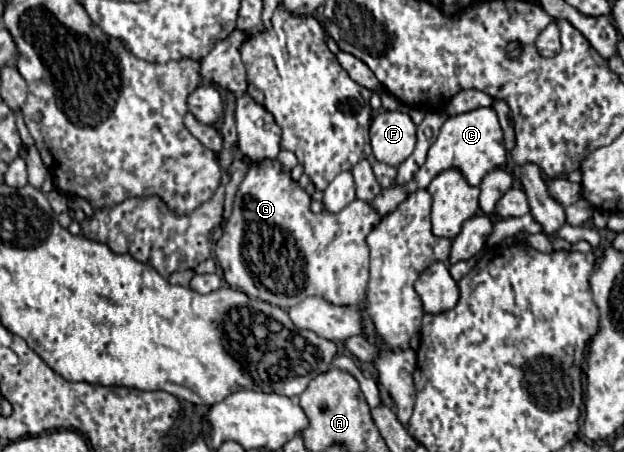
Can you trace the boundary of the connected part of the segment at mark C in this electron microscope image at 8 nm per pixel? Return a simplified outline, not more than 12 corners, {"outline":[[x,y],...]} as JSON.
{"outline":[[496,112],[450,116],[426,164],[370,206],[390,214],[448,168],[470,186],[506,162]]}

